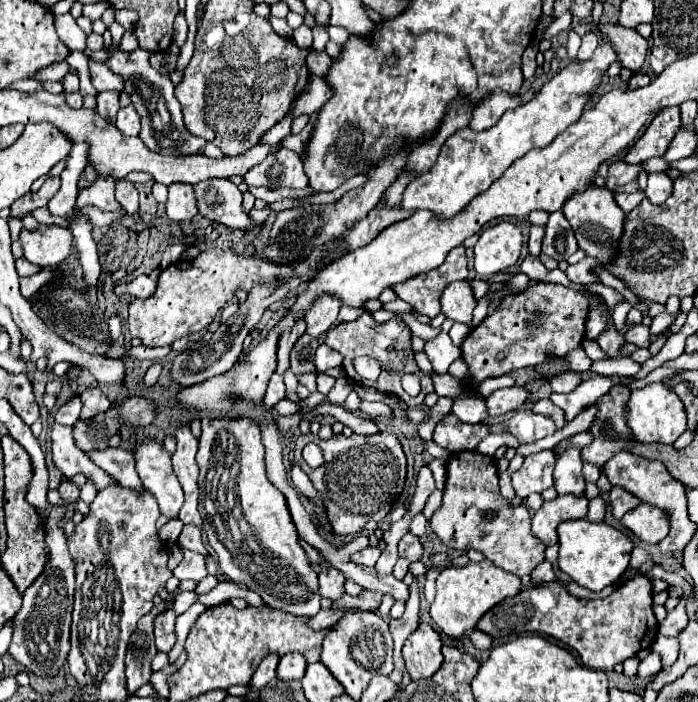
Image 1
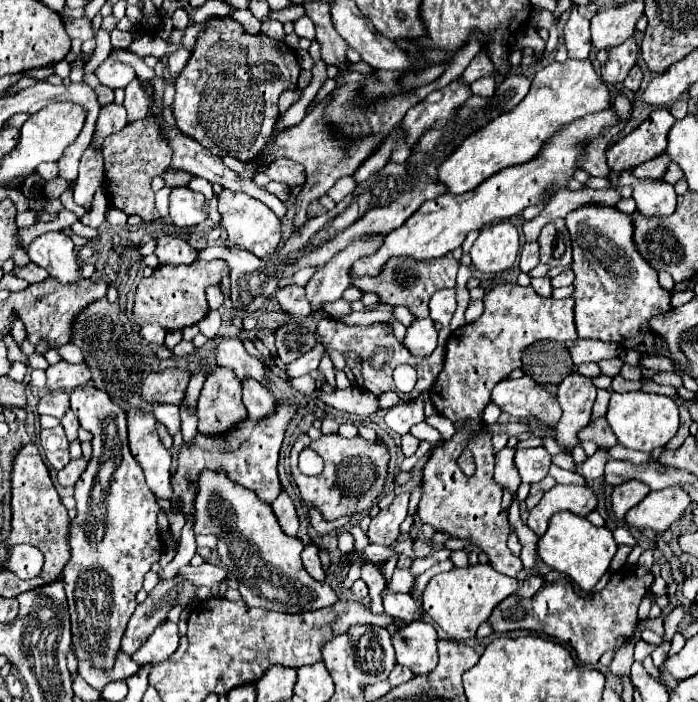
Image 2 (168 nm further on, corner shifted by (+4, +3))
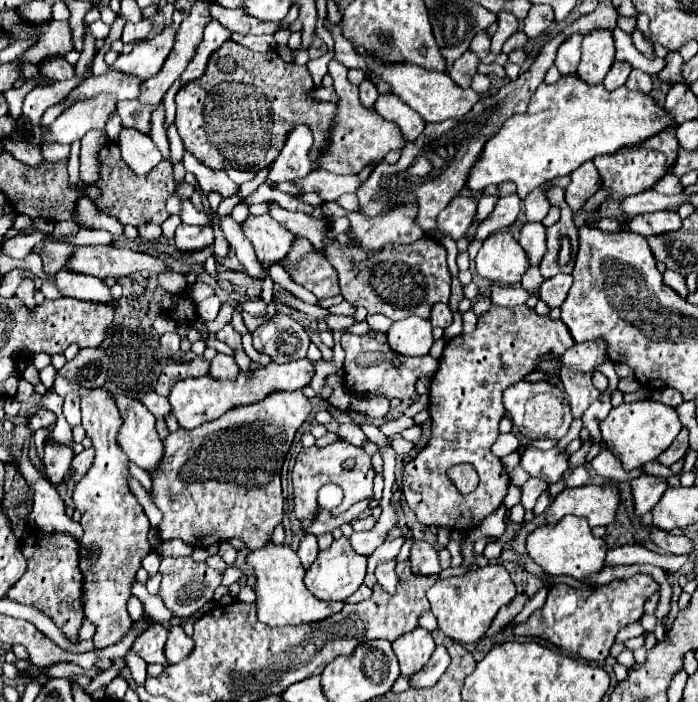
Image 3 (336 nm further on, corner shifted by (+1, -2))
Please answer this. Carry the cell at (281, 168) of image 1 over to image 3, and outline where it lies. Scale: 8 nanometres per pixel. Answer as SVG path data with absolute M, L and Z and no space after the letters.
M313 170L307 178L297 180L297 186L303 188L303 192L319 192L321 198L337 200L343 194L353 194L359 190L361 180L359 176L335 176L333 172Z

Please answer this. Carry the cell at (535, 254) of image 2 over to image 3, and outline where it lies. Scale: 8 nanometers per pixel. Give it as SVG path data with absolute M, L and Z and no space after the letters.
M527 222L521 228L519 244L529 254L531 266L537 266L541 262L543 254L545 254L545 226L539 224L539 222L537 224L535 222Z

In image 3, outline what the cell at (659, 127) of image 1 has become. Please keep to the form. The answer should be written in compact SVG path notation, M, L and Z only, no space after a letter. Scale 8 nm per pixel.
M667 128L665 132L647 138L647 142L635 148L633 146L623 148L619 154L613 154L613 156L597 156L593 164L599 170L601 186L611 192L599 206L599 218L619 218L623 224L627 224L629 218L623 214L621 202L631 194L639 194L653 188L671 170L671 164L675 164L677 150L679 150L679 144L675 138L675 128Z

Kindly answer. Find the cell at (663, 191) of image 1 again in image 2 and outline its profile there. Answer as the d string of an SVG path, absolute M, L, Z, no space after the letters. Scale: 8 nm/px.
M624 173L618 183L612 183L612 187L616 185L630 185L634 189L634 201L636 201L636 209L648 217L656 217L656 215L672 215L672 211L676 209L676 193L674 193L674 185L662 181L662 179L636 179L630 173Z

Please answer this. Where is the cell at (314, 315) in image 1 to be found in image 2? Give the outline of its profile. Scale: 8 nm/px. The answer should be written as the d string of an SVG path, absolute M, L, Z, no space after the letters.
M372 237L368 241L352 243L350 247L346 247L338 255L334 255L324 265L324 269L320 269L312 275L312 279L308 281L308 285L304 289L306 289L306 299L310 301L314 313L322 311L324 303L342 299L342 293L352 283L350 275L348 275L352 263L364 255L374 253L380 247L380 241L382 241L382 237Z

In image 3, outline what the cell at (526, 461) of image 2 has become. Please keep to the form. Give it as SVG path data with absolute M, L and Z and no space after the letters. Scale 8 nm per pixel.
M535 446L523 450L521 454L521 466L529 476L537 476L545 480L547 484L555 484L567 470L569 454L561 448L551 450L539 450Z

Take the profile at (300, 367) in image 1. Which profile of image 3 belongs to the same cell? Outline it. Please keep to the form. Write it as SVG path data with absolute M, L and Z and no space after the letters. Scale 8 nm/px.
M281 312L253 332L255 350L259 354L267 354L277 364L305 358L309 344L311 342L303 326Z

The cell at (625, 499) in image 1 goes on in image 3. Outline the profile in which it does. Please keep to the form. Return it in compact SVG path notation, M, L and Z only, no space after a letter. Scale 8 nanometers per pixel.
M639 476L631 480L631 486L633 486L637 516L643 516L645 512L653 510L655 504L665 494L665 490L669 488L667 478L661 478L661 476Z

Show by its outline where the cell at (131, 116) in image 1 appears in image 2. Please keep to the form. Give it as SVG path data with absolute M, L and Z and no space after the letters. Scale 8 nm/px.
M134 79L128 87L126 87L126 99L124 99L124 107L128 111L128 123L144 119L148 115L148 97L144 95L144 89L140 87L138 79Z

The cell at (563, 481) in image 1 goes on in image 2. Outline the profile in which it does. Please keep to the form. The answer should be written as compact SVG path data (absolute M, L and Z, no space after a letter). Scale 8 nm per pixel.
M570 373L558 389L558 403L562 407L562 417L560 423L556 425L556 443L562 447L562 453L570 453L578 445L578 433L584 429L590 421L592 415L592 405L596 399L596 387L592 385L590 379L582 377L580 373Z

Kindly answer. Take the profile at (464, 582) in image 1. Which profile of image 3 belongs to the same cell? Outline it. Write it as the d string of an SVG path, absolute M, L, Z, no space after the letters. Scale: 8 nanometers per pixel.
M489 564L475 572L467 572L465 576L439 580L427 590L427 600L431 602L431 612L439 622L439 630L455 642L469 644L479 642L483 638L499 608L509 604L515 598L515 594L517 590L509 572L501 564Z

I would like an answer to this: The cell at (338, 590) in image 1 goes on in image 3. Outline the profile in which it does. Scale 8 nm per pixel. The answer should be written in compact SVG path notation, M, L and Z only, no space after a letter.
M311 534L305 536L305 538L299 542L299 550L297 550L297 554L299 554L299 558L301 558L301 564L303 564L305 568L309 568L309 566L315 562L317 554L319 554L317 538L311 536Z

